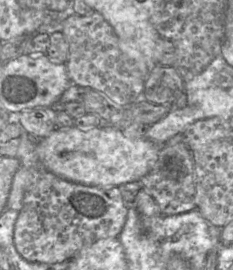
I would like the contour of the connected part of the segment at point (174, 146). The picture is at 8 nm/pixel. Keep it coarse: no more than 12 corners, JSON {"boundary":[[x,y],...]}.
{"boundary":[[176,135],[140,184],[164,216],[196,209],[193,152]]}

